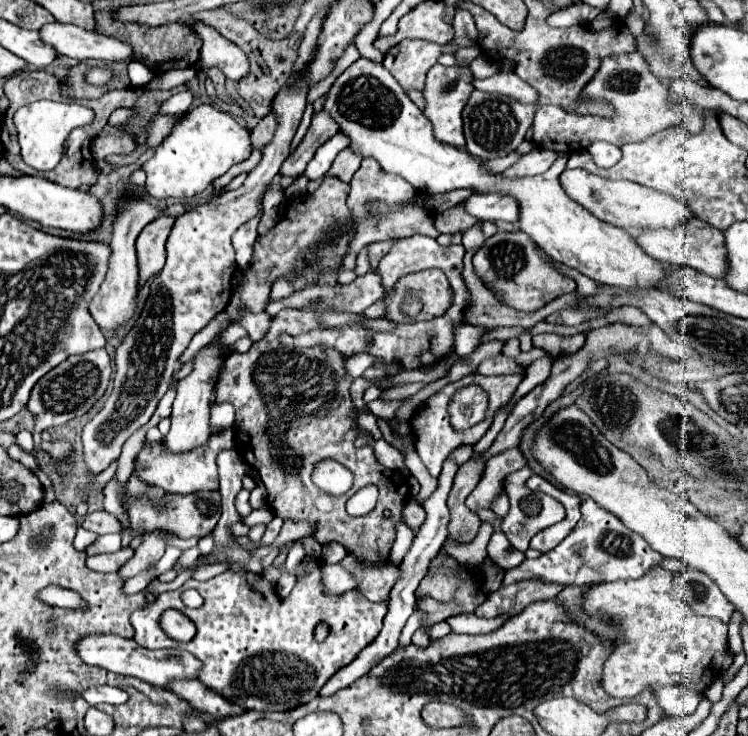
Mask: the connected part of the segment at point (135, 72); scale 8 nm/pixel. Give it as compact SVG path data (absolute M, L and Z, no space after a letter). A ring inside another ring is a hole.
M130 62L128 64L128 76L130 76L130 82L134 84L134 86L144 86L146 82L150 82L152 80L152 72L150 72L150 68L146 68L142 62Z

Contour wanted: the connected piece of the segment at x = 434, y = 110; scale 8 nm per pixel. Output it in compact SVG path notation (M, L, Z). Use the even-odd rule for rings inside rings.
M436 64L430 68L428 76L426 76L426 86L424 86L424 116L432 122L434 128L434 138L438 142L450 144L454 148L462 148L464 150L464 136L462 136L462 118L460 112L466 106L466 100L470 96L470 92L474 90L472 86L472 72L470 68L460 68L460 66L442 66Z

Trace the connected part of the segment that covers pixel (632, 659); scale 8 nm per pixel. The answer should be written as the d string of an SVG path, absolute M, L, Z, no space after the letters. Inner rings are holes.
M652 568L638 580L616 580L594 586L584 596L584 610L612 622L620 622L622 644L604 662L602 686L614 698L634 698L646 688L682 684L704 692L720 674L728 648L728 626L722 620L698 616L686 602L674 598L674 574ZM716 656L716 668L710 668Z

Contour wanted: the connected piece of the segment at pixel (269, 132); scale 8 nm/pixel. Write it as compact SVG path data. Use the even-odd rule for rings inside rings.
M270 112L268 116L264 116L260 120L260 124L252 130L252 146L254 148L264 148L272 136L274 136L274 130L276 130L276 118L274 118L274 112Z

